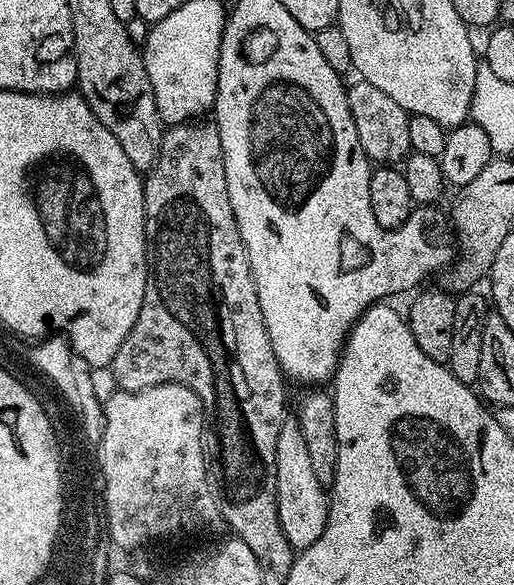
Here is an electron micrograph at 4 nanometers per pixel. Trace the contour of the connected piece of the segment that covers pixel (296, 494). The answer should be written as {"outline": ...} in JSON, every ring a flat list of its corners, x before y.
{"outline":[[284,419,281,434,277,434,277,514,281,530,285,530,285,538,291,543,292,548,296,550,308,548,313,546,313,542,317,542,317,538,321,538,327,521,328,503,328,493,325,491,325,486,317,482,317,473,311,465,309,450,305,447,305,438,301,438,298,419]]}

